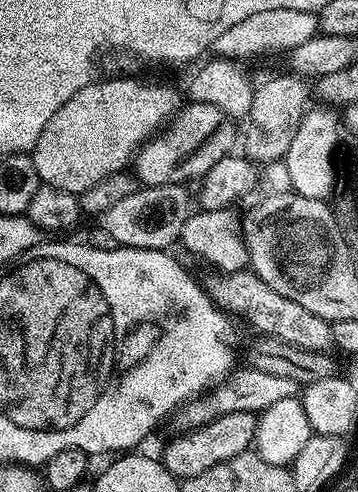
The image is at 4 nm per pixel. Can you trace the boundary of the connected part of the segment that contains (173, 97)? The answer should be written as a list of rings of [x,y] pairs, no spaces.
[[[112,77],[109,81],[97,79],[82,87],[78,95],[66,99],[46,123],[38,143],[30,151],[41,182],[58,187],[67,193],[82,194],[96,183],[102,183],[115,173],[125,172],[135,162],[137,153],[157,136],[180,113],[180,93],[172,85],[160,81],[139,81],[136,77]]]

